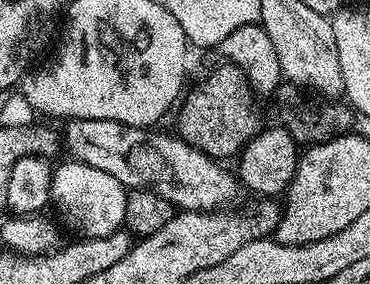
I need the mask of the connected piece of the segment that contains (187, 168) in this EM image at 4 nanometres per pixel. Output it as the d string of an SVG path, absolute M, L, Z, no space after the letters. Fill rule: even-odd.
M71 119L64 132L64 144L75 152L79 161L98 167L114 175L130 190L153 190L174 205L175 209L187 212L199 210L222 210L238 196L240 181L233 171L221 168L217 159L193 148L177 135L161 136L151 131L147 140L134 148L135 133L124 130L123 125L112 120Z

